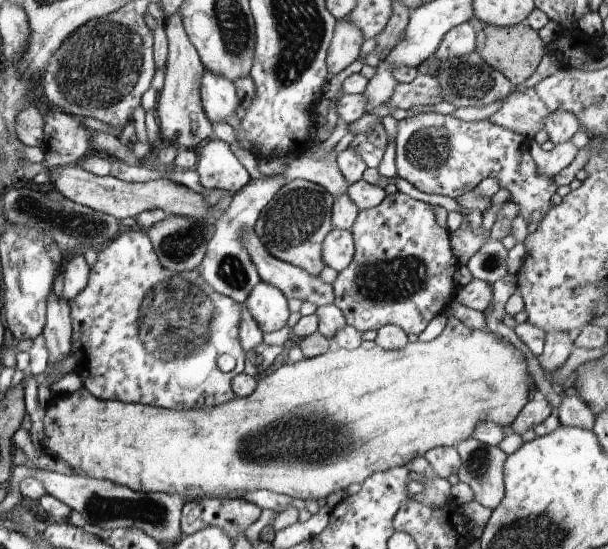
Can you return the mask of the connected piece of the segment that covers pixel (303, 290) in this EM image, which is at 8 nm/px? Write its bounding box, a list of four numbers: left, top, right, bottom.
[243,229,334,307]

